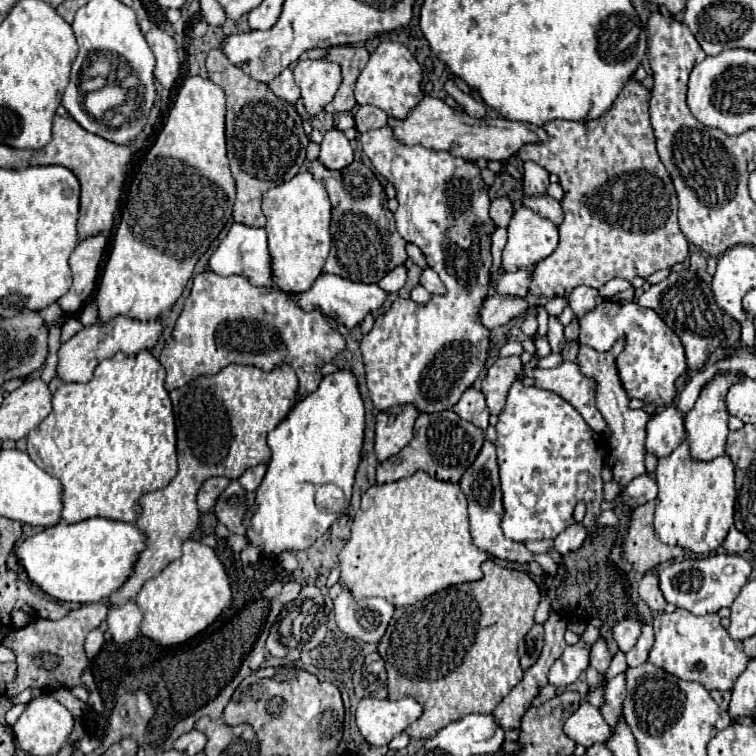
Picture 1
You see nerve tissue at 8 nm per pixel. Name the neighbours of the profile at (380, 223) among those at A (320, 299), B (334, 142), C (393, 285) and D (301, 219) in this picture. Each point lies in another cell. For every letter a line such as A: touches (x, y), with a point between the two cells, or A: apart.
A: touches (349, 279)
B: touches (335, 169)
C: touches (390, 271)
D: touches (330, 214)

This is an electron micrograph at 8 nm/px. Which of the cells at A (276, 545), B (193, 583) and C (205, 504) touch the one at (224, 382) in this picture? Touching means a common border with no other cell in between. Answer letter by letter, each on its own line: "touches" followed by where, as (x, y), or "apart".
A: touches (273, 429)
B: touches (164, 568)
C: touches (202, 484)

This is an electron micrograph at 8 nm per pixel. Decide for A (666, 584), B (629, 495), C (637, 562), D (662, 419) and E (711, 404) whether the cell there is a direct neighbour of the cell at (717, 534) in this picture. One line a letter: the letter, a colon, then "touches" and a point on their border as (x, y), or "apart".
A: touches (703, 554)
B: touches (656, 485)
C: touches (660, 539)
D: touches (672, 450)
E: touches (698, 458)

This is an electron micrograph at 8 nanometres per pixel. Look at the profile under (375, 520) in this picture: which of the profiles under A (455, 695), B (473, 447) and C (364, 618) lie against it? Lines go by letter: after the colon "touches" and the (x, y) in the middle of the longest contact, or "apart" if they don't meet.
A: touches (449, 585)
B: touches (414, 473)
C: touches (369, 596)

